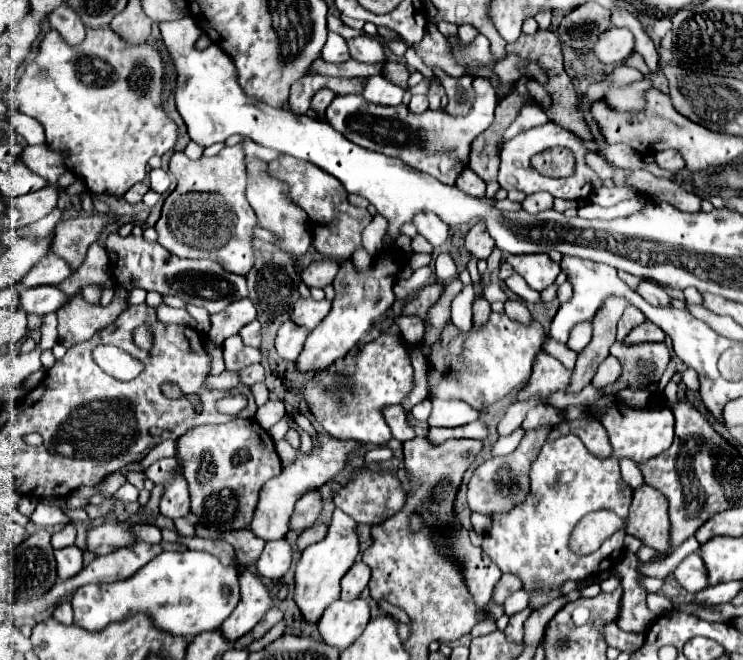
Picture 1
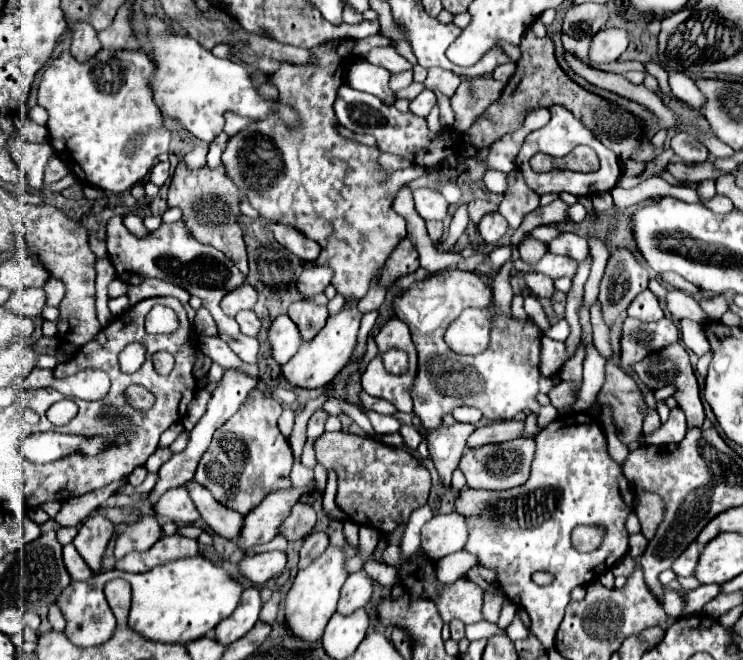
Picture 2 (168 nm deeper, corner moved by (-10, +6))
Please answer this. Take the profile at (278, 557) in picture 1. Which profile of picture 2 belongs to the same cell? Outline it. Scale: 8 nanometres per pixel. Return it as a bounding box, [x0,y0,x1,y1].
[238,552,286,586]

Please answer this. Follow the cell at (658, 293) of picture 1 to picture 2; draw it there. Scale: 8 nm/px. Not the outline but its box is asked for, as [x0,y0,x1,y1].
[668,290,712,324]

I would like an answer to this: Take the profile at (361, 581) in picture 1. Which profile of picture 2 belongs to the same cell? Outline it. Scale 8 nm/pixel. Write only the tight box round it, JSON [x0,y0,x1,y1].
[338,570,372,616]

